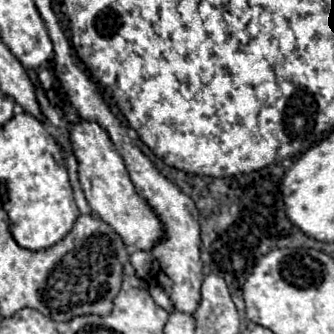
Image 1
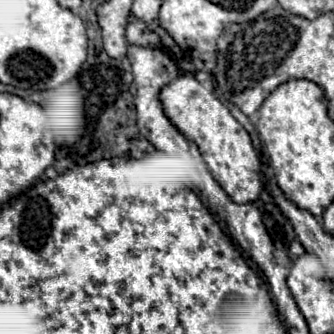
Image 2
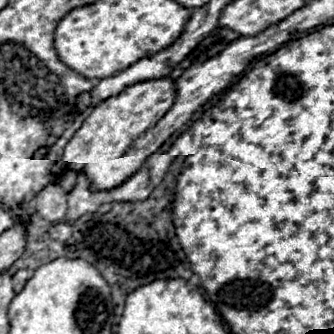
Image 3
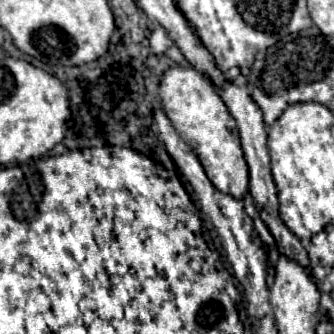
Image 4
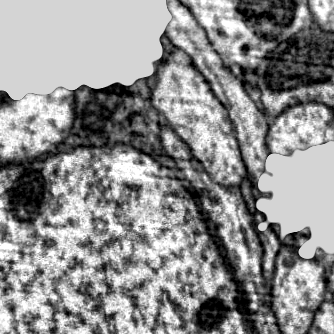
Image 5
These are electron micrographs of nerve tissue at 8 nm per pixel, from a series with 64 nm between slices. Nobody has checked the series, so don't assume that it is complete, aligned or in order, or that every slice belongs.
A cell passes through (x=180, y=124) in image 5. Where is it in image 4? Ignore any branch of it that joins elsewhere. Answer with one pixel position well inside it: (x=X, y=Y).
(x=200, y=117)

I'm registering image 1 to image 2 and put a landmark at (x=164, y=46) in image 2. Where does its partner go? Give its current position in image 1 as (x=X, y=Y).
(x=166, y=288)

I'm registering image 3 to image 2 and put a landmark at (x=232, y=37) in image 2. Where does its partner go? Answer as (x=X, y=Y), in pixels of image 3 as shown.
(x=20, y=113)

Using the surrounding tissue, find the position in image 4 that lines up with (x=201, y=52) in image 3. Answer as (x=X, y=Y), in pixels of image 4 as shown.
(x=265, y=242)

